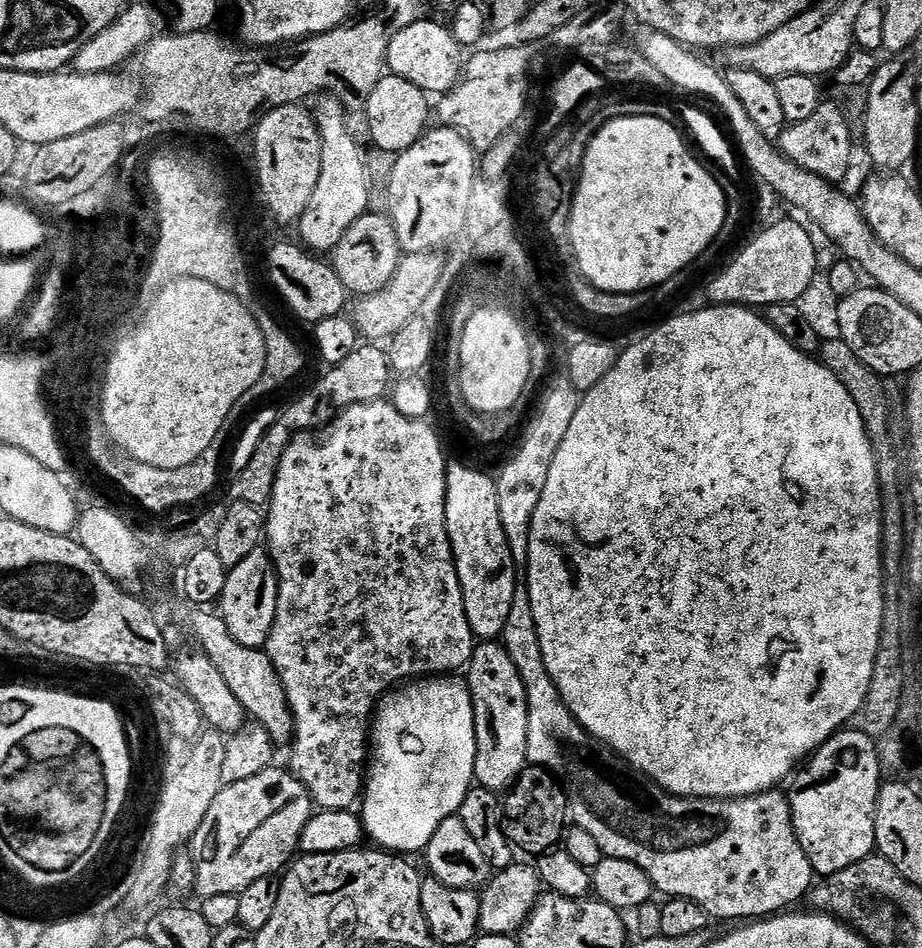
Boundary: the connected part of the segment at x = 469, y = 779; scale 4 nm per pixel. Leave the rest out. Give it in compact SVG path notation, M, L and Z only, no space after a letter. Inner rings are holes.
M441 674L435 678L420 678L415 682L405 683L403 686L397 687L395 690L381 696L370 721L370 763L366 768L366 779L362 789L362 805L364 804L364 809L359 809L358 812L367 839L369 836L373 840L369 840L373 845L393 854L423 853L424 849L428 847L430 838L434 838L434 830L438 830L438 826L442 826L446 822L446 818L459 813L466 794L474 784L475 772L473 768L475 761L476 727L474 726L472 699L468 693L467 683L459 675Z

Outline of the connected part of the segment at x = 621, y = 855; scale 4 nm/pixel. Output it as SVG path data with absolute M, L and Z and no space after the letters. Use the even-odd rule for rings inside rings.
M517 587L502 643L522 678L524 688L528 692L528 703L532 707L528 714L527 761L537 768L549 768L552 775L562 781L571 823L586 830L586 834L590 834L594 842L598 842L605 857L613 856L619 860L634 862L634 866L644 872L657 893L665 892L665 897L689 900L708 913L709 917L736 920L732 922L748 922L753 918L767 918L783 913L799 905L796 903L803 901L812 891L812 863L806 858L798 842L792 825L788 797L783 791L759 792L753 796L741 796L739 800L695 800L663 792L657 784L647 778L641 778L619 759L614 762L604 760L609 749L602 746L589 732L581 730L580 723L560 699L558 690L546 670L536 630L532 626L527 587ZM570 732L578 733L572 740L572 746L560 743L556 759L551 764L549 761L552 758L552 750L549 745L555 738Z

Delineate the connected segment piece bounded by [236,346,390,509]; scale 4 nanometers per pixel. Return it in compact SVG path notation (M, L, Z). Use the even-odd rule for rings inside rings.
M358 346L344 362L336 367L329 367L325 372L325 376L317 382L312 396L304 396L297 404L289 406L289 425L276 424L261 438L252 461L241 470L240 477L236 480L236 492L240 495L237 497L243 503L263 509L272 499L272 479L276 477L276 466L280 463L281 454L293 439L292 428L312 428L315 424L327 425L336 413L344 411L352 404L364 404L368 400L381 399L390 388L388 358L385 349L380 346Z

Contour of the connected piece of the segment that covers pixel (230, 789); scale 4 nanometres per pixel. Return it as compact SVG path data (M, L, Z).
M277 766L268 767L260 773L254 774L254 778L246 778L246 782L234 782L233 784L223 785L220 792L216 795L213 804L206 810L205 818L201 824L198 825L190 839L190 847L192 846L192 852L190 851L190 863L194 873L194 892L195 895L197 892L197 897L203 898L206 896L217 896L218 894L236 896L242 890L246 890L246 886L250 886L250 882L275 877L275 872L278 871L277 873L279 873L281 869L293 859L294 853L292 853L292 850L294 852L297 849L301 830L303 830L310 817L314 815L314 805L308 793L304 791L304 787L300 785L300 781L285 771L285 769L284 772L282 769L277 768Z

